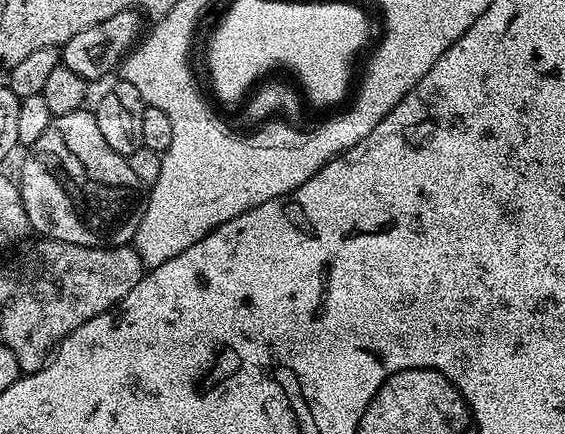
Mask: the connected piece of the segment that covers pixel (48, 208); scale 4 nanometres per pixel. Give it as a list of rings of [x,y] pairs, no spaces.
[[[82,108],[70,115],[53,117],[50,127],[42,131],[38,143],[30,146],[27,153],[28,158],[18,176],[18,186],[31,228],[40,232],[37,234],[41,238],[103,249],[127,245],[135,238],[144,218],[146,193],[138,175],[130,171],[128,158],[106,143],[95,112]]]

